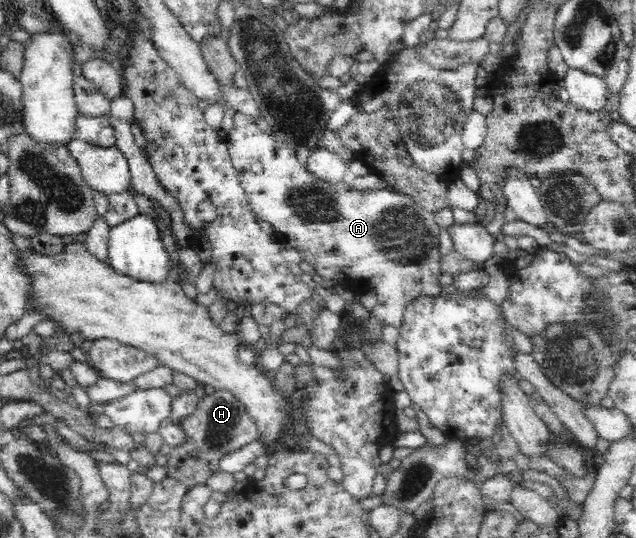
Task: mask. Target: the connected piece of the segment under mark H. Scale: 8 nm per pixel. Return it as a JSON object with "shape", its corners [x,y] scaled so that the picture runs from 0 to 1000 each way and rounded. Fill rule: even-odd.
{"shape":[[[357,725],[321,732],[308,762],[299,773],[286,777],[285,797],[289,801],[291,820],[269,833],[261,846],[259,868],[264,887],[280,890],[297,907],[308,898],[324,901],[325,892],[343,875],[346,851],[352,844],[368,840],[410,810],[384,751]]]}

